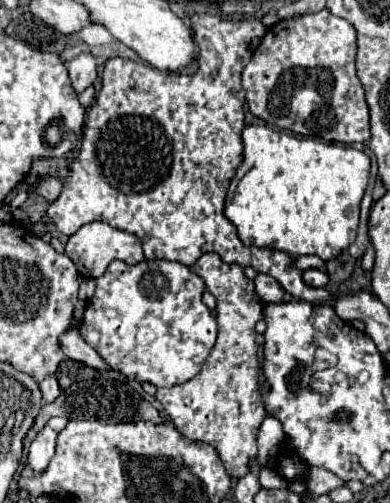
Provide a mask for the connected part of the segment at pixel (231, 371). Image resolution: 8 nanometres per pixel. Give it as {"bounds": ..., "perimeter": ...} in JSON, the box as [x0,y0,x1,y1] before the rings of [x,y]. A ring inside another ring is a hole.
{"bounds":[156,252,264,478],"perimeter":[[[208,252],[202,254],[202,258],[198,258],[192,266],[192,272],[196,272],[204,284],[206,290],[210,294],[214,294],[218,306],[218,340],[210,352],[210,356],[206,358],[200,374],[196,374],[192,380],[172,386],[172,388],[158,388],[156,392],[156,400],[160,400],[160,404],[164,406],[166,414],[170,416],[170,420],[174,422],[174,426],[188,438],[188,440],[200,440],[206,444],[212,444],[226,468],[226,472],[232,478],[242,478],[248,472],[248,460],[256,456],[256,432],[260,422],[264,420],[264,406],[260,400],[260,362],[256,356],[256,322],[264,316],[264,302],[258,298],[256,290],[254,290],[254,282],[250,278],[246,278],[244,268],[238,264],[226,264],[218,258],[218,254]]]}

